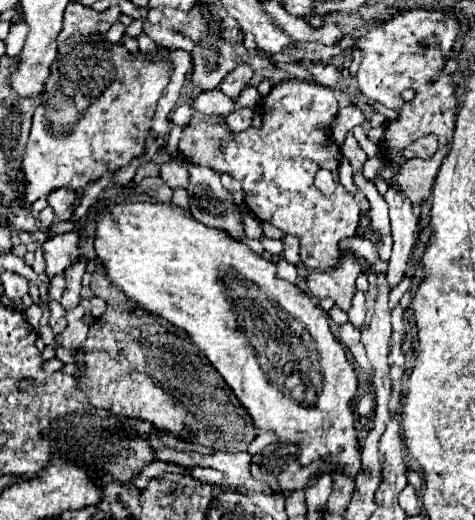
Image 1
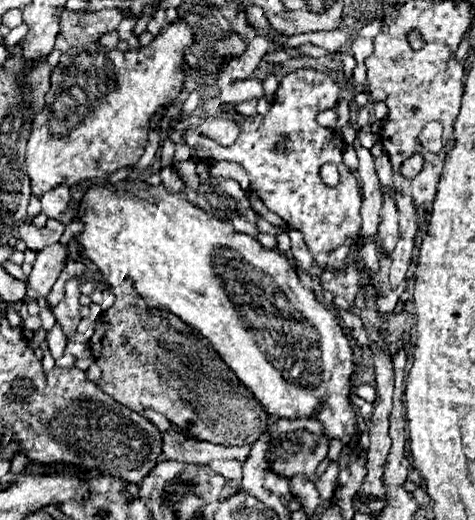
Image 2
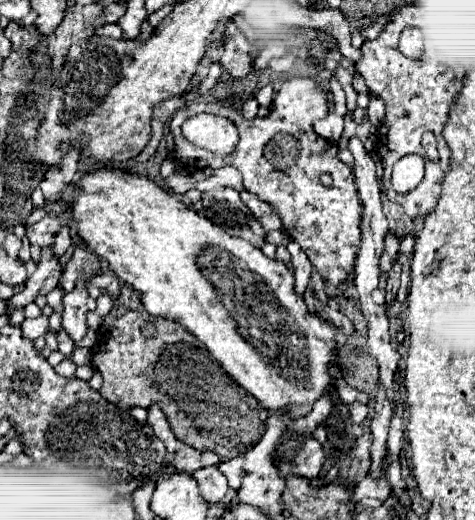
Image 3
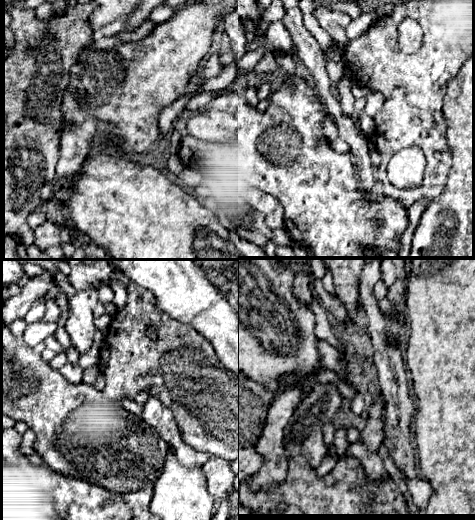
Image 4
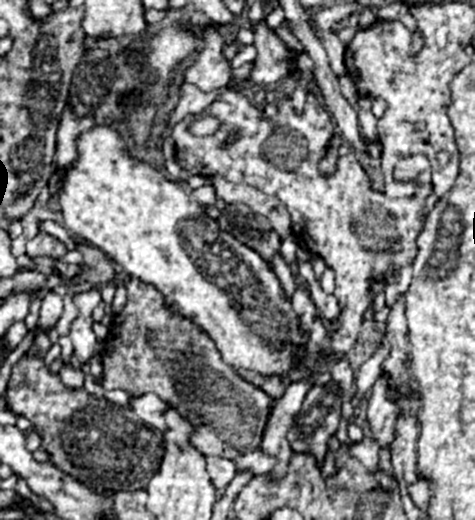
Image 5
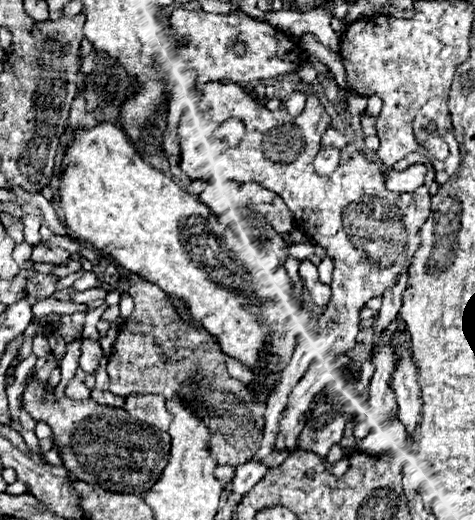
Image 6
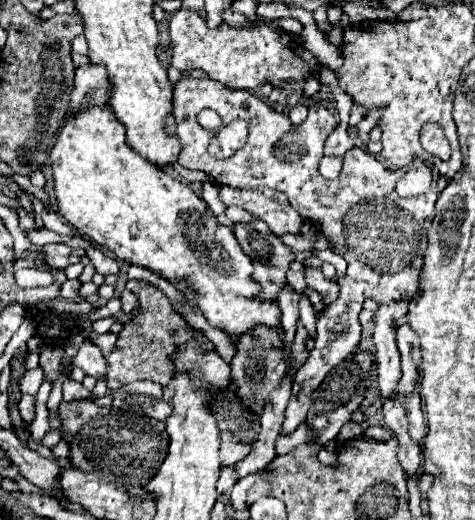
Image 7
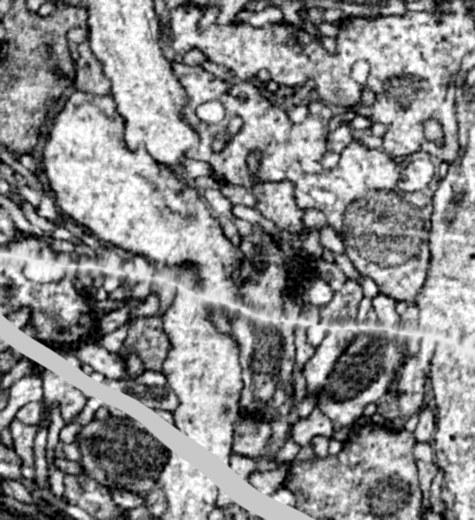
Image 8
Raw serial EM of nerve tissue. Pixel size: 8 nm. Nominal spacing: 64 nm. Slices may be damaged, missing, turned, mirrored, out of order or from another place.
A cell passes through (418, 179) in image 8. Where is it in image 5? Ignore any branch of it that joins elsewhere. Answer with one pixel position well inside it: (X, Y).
(417, 87)

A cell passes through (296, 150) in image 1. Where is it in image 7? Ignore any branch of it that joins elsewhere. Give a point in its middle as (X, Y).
(384, 242)

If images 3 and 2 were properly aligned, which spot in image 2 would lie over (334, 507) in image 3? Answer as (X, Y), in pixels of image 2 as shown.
(338, 499)

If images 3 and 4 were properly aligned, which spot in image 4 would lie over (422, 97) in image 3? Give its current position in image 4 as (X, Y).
(419, 92)

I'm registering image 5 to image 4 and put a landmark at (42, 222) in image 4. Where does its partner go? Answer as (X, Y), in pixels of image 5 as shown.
(37, 224)

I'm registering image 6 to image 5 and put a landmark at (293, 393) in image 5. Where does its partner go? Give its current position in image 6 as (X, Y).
(296, 398)

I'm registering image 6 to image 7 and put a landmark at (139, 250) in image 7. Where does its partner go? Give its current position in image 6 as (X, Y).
(142, 255)

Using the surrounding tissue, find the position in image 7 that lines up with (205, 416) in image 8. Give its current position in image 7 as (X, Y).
(197, 422)

